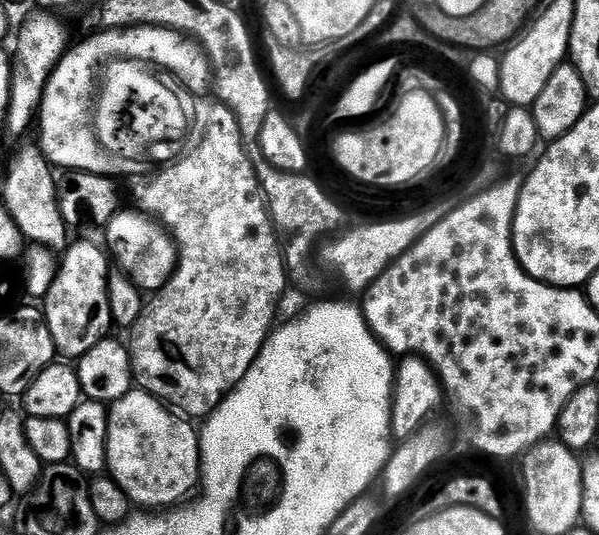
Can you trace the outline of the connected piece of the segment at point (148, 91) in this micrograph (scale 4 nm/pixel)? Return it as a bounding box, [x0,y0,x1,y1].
[95,59,189,162]

